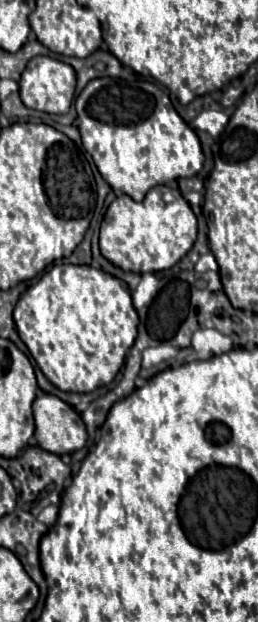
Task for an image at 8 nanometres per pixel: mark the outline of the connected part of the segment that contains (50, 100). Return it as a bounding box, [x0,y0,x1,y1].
[20,56,76,114]

